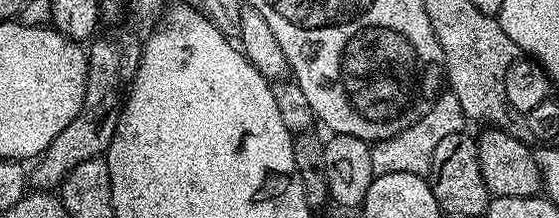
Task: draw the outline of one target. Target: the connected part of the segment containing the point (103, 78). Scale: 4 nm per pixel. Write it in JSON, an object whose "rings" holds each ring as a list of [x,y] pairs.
{"rings":[[[127,29],[111,34],[102,33],[90,42],[86,50],[87,78],[81,111],[77,111],[73,123],[69,123],[69,127],[65,127],[65,131],[61,131],[61,135],[57,135],[57,139],[53,139],[53,143],[49,143],[47,150],[34,162],[35,169],[33,165],[29,181],[36,190],[54,190],[67,178],[69,171],[77,167],[77,163],[104,156],[109,143],[113,143],[113,131],[117,131],[119,112],[123,110],[127,90],[137,75],[143,47],[140,38],[135,38]]]}

